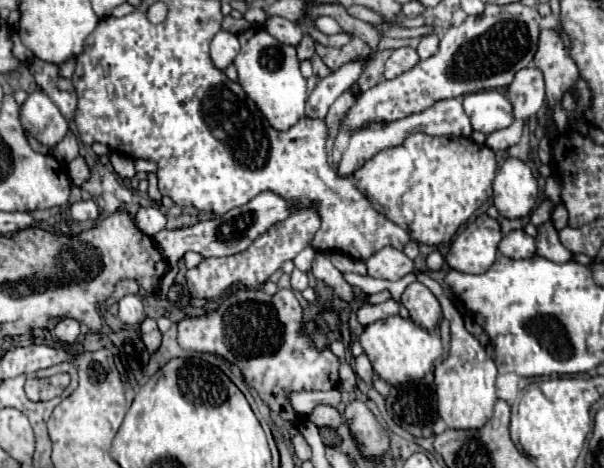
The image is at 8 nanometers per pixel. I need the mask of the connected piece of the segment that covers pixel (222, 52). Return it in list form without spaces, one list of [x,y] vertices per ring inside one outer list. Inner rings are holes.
[[[220,30],[212,44],[210,44],[210,56],[212,56],[212,62],[216,68],[224,70],[232,60],[234,56],[240,52],[240,42],[236,38],[236,34],[228,32],[228,30]]]

